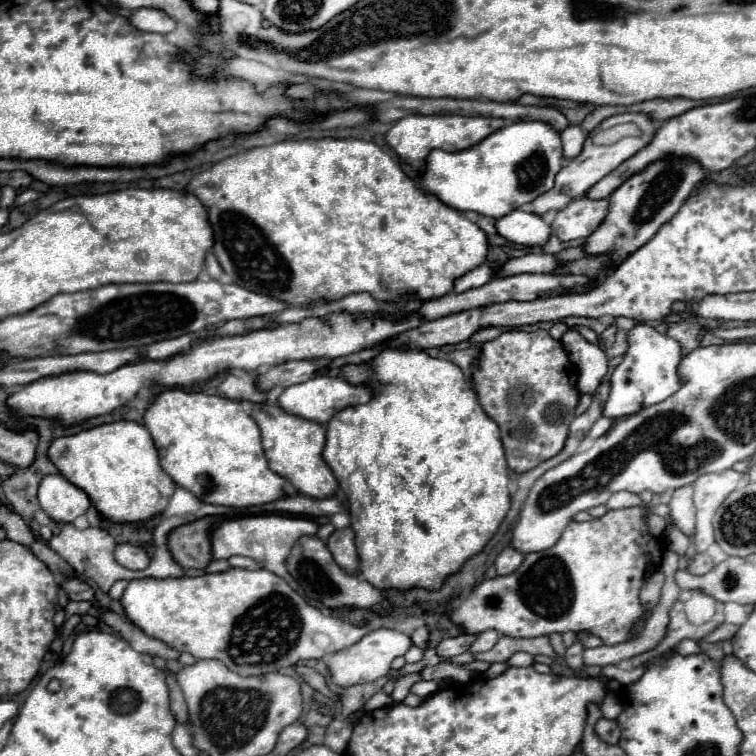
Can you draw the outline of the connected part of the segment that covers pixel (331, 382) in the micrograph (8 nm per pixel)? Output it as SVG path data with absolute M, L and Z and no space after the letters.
M316 376L310 378L302 384L294 384L288 386L280 396L278 396L278 406L282 410L286 410L288 414L318 422L318 424L326 424L338 410L344 410L346 406L356 406L356 404L364 404L372 398L372 390L368 386L350 386L344 378L330 378L330 376Z

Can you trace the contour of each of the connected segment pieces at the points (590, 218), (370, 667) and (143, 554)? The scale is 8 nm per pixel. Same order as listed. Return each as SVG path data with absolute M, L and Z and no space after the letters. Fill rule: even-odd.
M582 196L572 200L564 210L560 210L552 222L552 232L562 242L570 242L576 238L586 240L606 218L608 214L608 198L592 200Z
M390 628L374 630L374 632L366 634L366 638L362 638L354 646L336 652L328 660L332 680L338 686L354 686L354 684L378 680L378 678L382 678L390 672L390 662L396 657L404 656L410 646L412 646L412 640L410 640L408 634L402 634L402 632L396 632L396 630L390 630Z
M118 544L114 556L122 566L130 570L142 570L150 564L150 554L142 546L134 546L134 544Z

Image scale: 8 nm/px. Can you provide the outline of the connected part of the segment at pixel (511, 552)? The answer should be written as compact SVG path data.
M504 548L504 550L498 554L494 566L496 566L496 572L498 572L500 576L504 576L504 574L512 574L512 572L522 564L522 560L524 560L524 554L520 554L520 552L514 550L514 548Z

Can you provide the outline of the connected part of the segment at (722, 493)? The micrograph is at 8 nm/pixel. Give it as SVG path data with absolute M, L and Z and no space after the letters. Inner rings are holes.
M724 470L722 474L704 474L694 482L694 506L696 506L696 530L694 544L696 552L706 552L710 544L714 544L714 528L712 518L724 498L738 488L742 482L742 474L734 470Z

